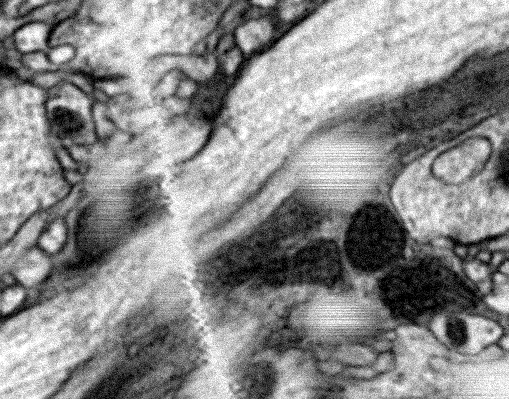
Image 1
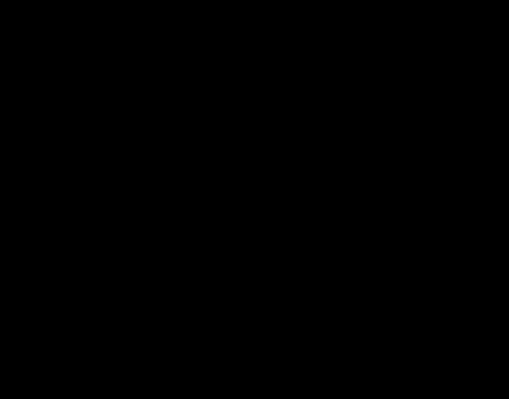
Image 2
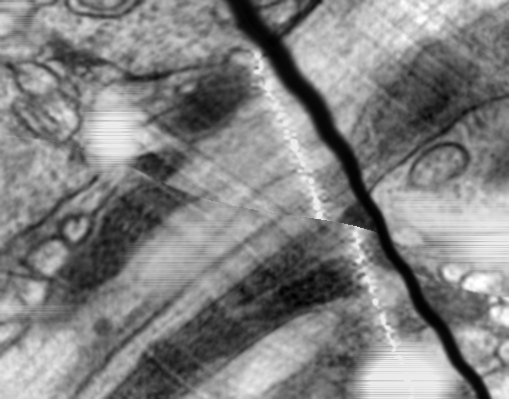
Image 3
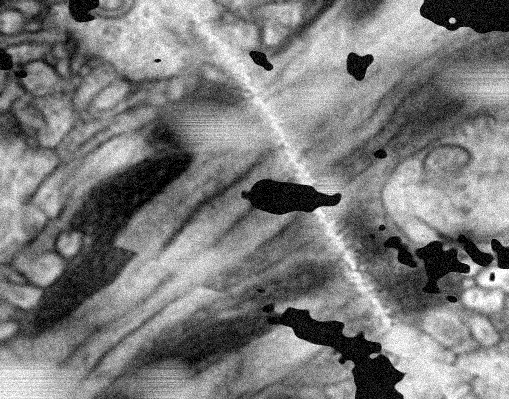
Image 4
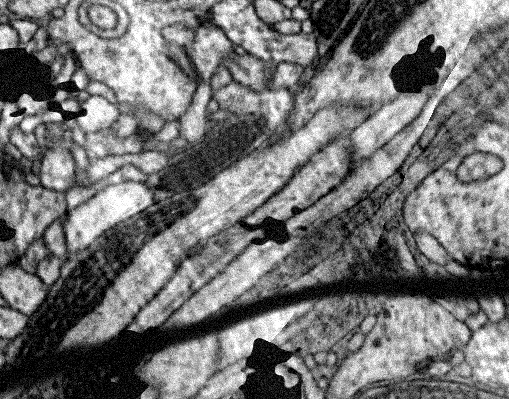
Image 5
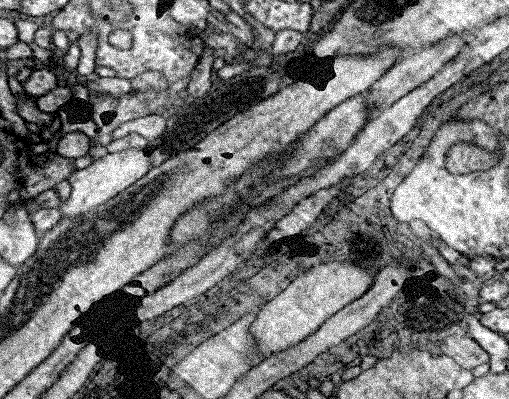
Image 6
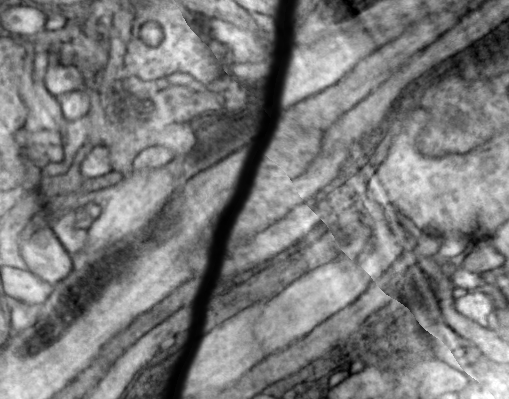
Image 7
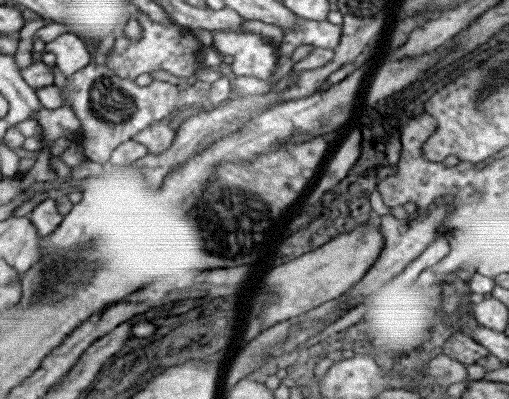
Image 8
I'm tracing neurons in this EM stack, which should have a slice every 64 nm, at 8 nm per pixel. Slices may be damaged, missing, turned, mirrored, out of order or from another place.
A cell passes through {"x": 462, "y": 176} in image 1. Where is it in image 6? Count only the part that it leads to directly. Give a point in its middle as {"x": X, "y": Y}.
{"x": 461, "y": 158}

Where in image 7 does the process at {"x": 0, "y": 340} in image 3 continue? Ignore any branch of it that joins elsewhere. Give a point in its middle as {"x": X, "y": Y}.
{"x": 24, "y": 315}

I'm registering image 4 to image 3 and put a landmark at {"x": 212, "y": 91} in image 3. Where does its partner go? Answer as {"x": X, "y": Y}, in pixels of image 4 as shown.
{"x": 195, "y": 100}

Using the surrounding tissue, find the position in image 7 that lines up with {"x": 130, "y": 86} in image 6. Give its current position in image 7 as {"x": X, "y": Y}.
{"x": 157, "y": 88}

